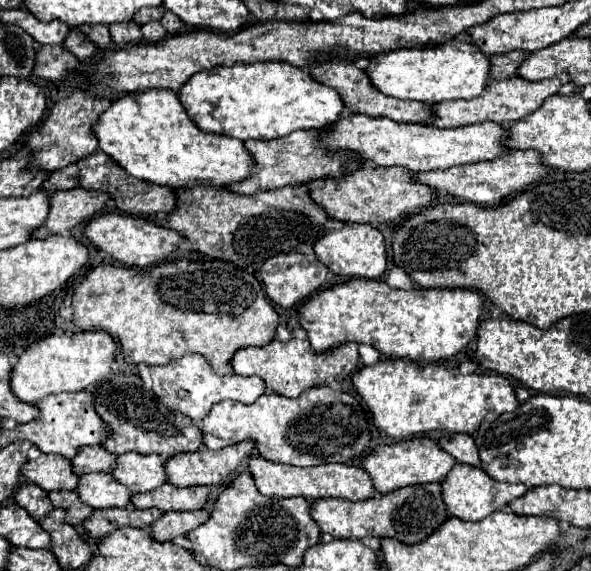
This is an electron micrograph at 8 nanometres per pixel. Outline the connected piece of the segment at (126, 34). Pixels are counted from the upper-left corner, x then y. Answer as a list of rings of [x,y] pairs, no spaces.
[[[121,22],[121,24],[111,24],[111,38],[117,46],[133,46],[133,44],[141,44],[143,36],[141,36],[141,28],[133,22]]]

